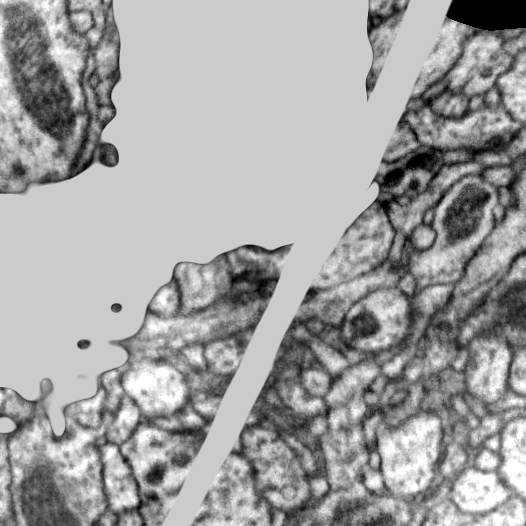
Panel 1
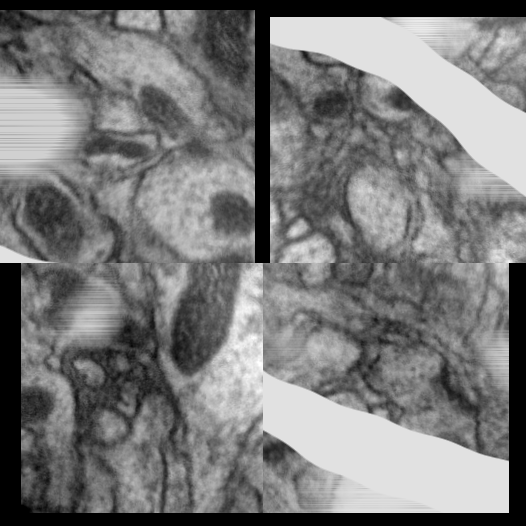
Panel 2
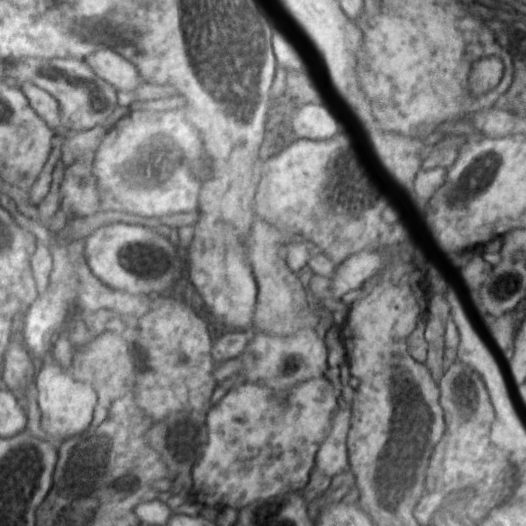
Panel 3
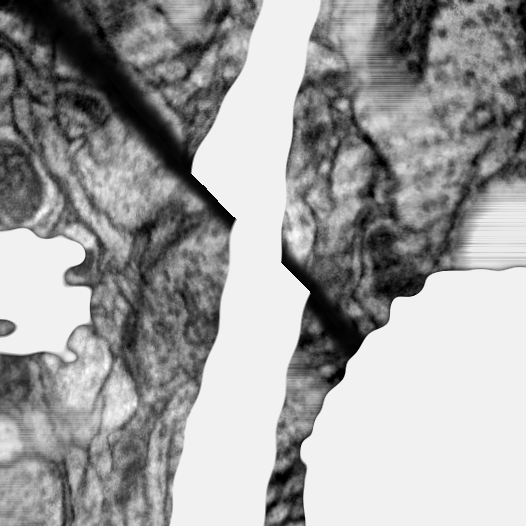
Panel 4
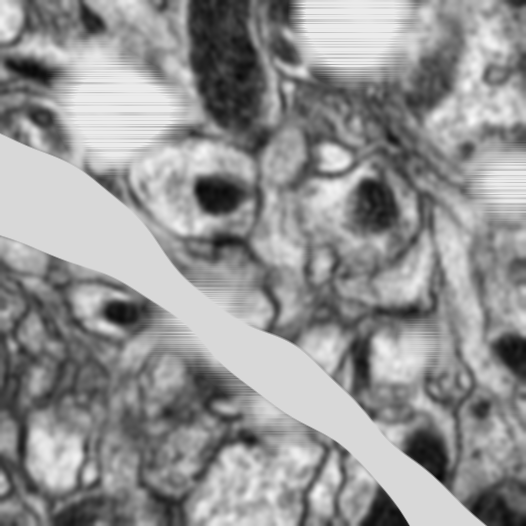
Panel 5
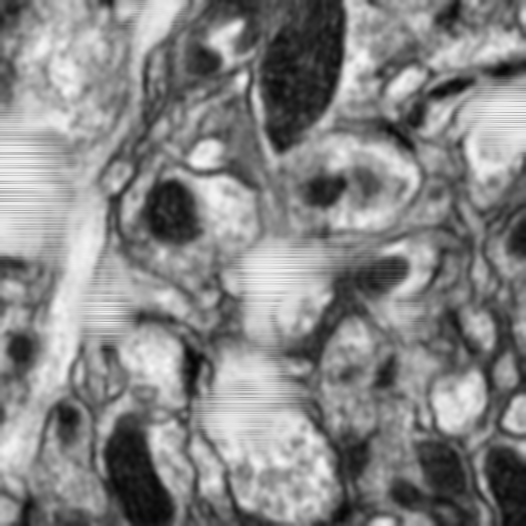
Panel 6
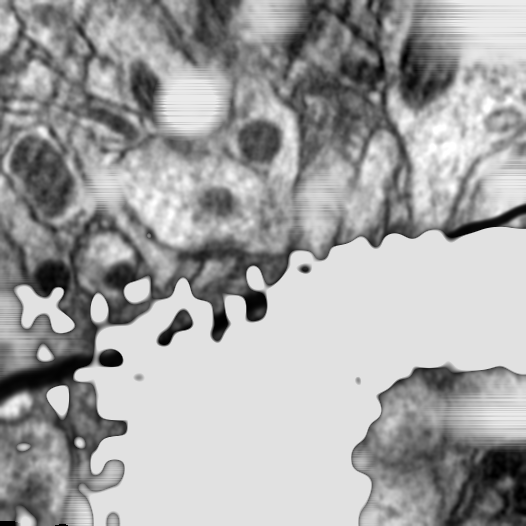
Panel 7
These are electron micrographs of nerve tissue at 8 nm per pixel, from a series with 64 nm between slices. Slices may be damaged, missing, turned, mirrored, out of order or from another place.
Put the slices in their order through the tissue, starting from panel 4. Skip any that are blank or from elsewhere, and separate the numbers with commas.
4, 7, 2, 1, 5, 6, 3

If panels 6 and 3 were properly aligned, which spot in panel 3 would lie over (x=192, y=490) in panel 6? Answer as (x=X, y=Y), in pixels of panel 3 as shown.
(x=351, y=458)

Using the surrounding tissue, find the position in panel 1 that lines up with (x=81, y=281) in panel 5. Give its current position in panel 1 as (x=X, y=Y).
(x=390, y=291)

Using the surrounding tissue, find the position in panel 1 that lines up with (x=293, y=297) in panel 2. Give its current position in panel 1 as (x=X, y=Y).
(x=188, y=323)

